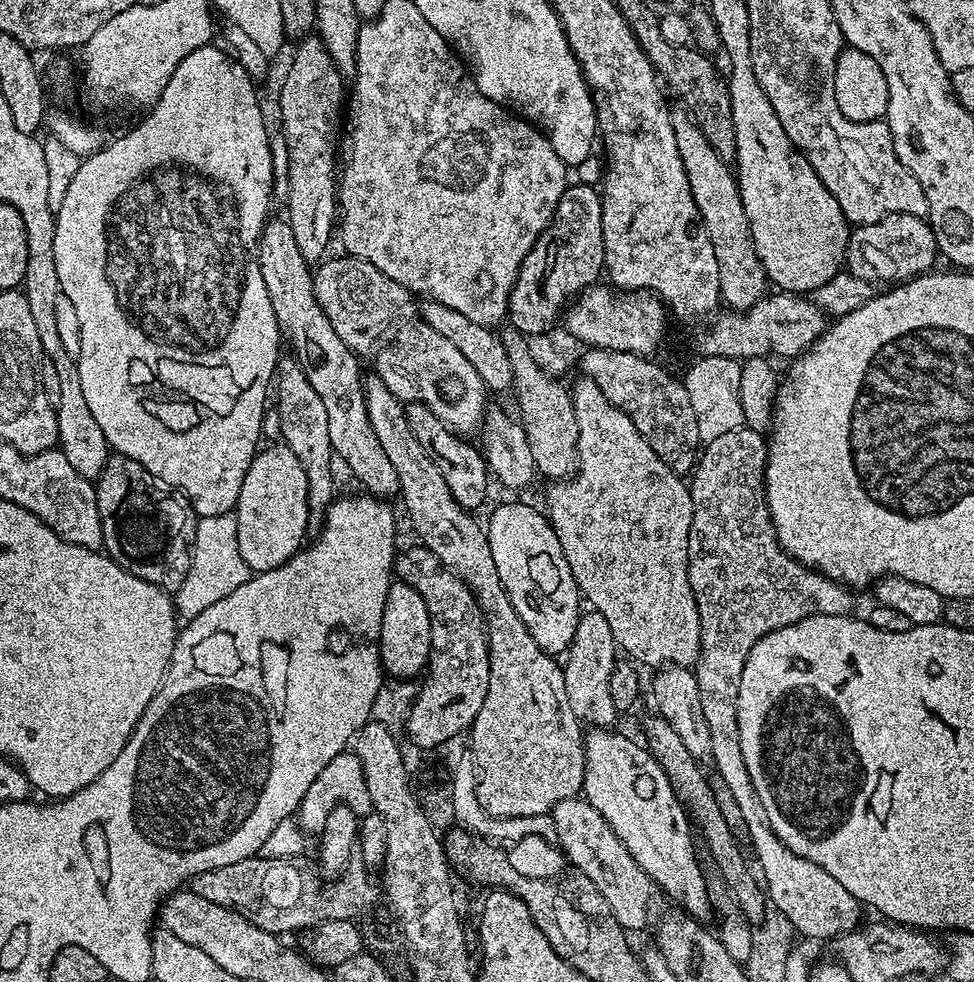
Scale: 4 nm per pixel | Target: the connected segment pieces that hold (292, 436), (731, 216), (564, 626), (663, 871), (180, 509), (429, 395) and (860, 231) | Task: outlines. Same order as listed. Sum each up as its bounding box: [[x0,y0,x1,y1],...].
[[274,358,337,530],[672,111,770,312],[486,524,582,655],[583,728,713,918],[94,454,198,594],[375,322,486,437],[846,214,938,286]]

